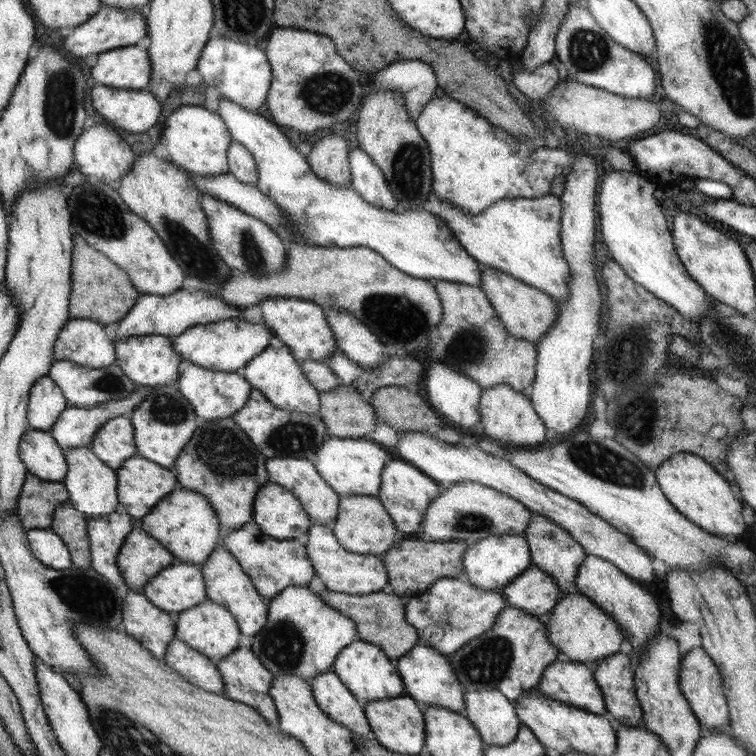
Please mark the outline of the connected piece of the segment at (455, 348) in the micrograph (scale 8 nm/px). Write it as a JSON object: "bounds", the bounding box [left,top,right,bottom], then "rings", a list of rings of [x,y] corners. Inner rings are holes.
{"bounds":[430,281,538,394],"rings":[[[436,281],[436,290],[442,299],[443,320],[435,328],[430,358],[462,371],[483,389],[507,384],[522,394],[529,393],[535,382],[538,348],[527,340],[515,338],[507,330],[480,287]]]}

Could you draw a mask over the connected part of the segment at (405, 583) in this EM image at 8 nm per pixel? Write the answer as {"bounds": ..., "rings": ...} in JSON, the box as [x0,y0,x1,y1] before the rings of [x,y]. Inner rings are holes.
{"bounds":[382,537,468,599],"rings":[[[402,537],[400,544],[382,556],[386,563],[390,584],[384,591],[393,592],[407,599],[421,595],[431,586],[444,578],[457,578],[463,574],[463,558],[468,544],[462,541],[424,542]]]}

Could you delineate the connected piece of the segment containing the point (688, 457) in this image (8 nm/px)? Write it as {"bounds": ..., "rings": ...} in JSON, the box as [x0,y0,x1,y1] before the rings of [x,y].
{"bounds":[655,453,746,536],"rings":[[[676,453],[664,461],[655,471],[655,477],[662,487],[663,494],[696,526],[716,536],[740,536],[746,532],[742,517],[744,502],[737,498],[738,493],[726,479],[701,455]]]}

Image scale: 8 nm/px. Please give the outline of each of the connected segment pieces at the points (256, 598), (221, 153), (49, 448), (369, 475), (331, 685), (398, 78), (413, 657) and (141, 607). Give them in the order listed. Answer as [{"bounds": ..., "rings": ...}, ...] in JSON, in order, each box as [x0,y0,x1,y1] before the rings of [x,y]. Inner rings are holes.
[{"bounds":[202,547,269,636],"rings":[[[217,547],[203,563],[202,569],[206,578],[208,598],[212,602],[225,606],[237,619],[239,630],[246,636],[256,635],[266,626],[269,613],[269,602],[261,595],[252,579],[242,570],[235,555],[226,547]]]},{"bounds":[160,105,231,177],"rings":[[[194,105],[182,106],[176,112],[172,112],[166,118],[164,130],[160,136],[160,142],[168,150],[168,158],[191,174],[205,177],[215,177],[230,172],[227,153],[230,151],[231,141],[231,133],[221,115],[206,107]]]},{"bounds":[19,428,66,482],"rings":[[[29,428],[20,441],[19,455],[30,474],[48,482],[66,480],[66,454],[48,431]]]},{"bounds":[315,438,388,496],"rings":[[[326,438],[318,450],[315,466],[322,477],[340,496],[372,496],[382,490],[382,474],[386,468],[388,452],[380,444],[374,444],[365,438]]]},{"bounds":[310,668,371,738],"rings":[[[334,668],[310,680],[312,691],[320,708],[327,712],[328,718],[348,728],[354,738],[371,733],[365,706],[360,704]]]},{"bounds":[374,60,440,119],"rings":[[[408,60],[392,63],[386,68],[379,70],[375,73],[374,81],[375,90],[395,90],[396,92],[401,92],[403,97],[406,99],[406,107],[408,113],[410,113],[412,119],[416,119],[420,116],[420,113],[423,112],[423,109],[426,108],[427,104],[440,93],[439,83],[435,75],[433,68],[426,62],[420,60]]]},{"bounds":[396,644,467,714],"rings":[[[416,644],[415,648],[396,661],[407,694],[416,703],[428,706],[443,707],[456,713],[464,714],[467,709],[466,692],[458,673],[450,668],[450,658],[440,654],[435,647],[427,644]]]},{"bounds":[123,590,176,659],"rings":[[[129,590],[127,594],[128,598],[123,598],[124,630],[139,639],[156,658],[162,659],[167,654],[170,642],[175,639],[176,623],[168,611],[160,610],[144,593]]]}]

